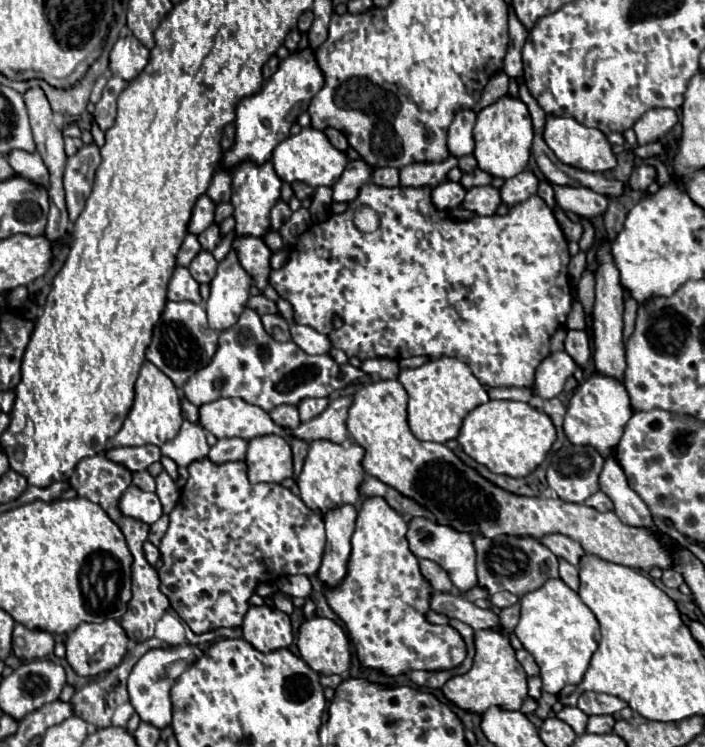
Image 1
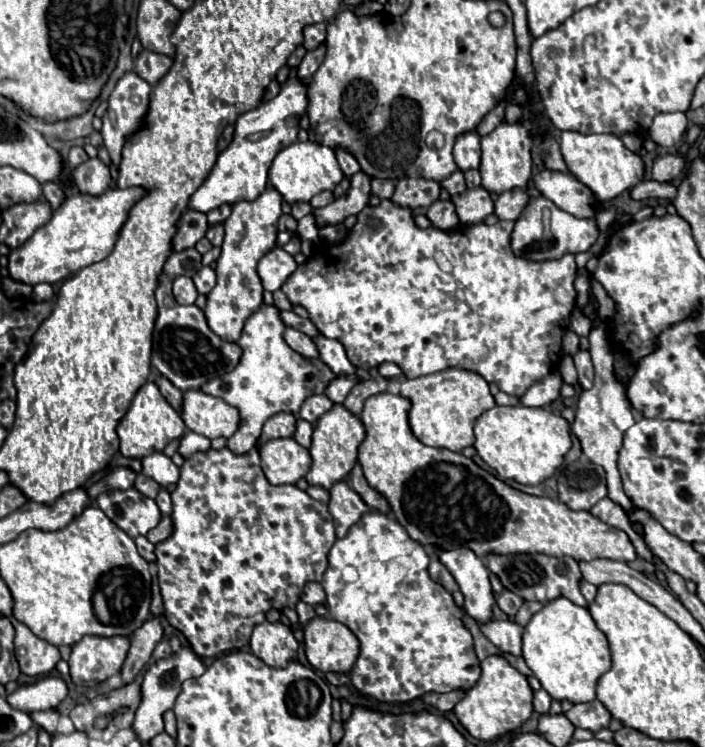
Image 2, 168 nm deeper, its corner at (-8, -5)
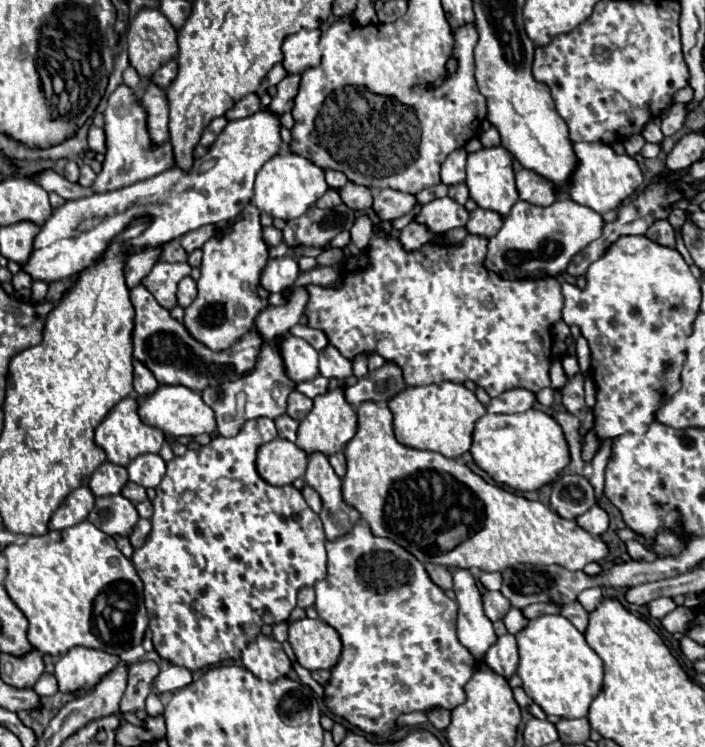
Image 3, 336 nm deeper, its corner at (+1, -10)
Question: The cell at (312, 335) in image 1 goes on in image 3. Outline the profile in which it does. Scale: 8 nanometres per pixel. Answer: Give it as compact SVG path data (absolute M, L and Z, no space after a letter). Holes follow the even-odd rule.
M328 344L324 350L320 350L320 374L326 378L346 380L352 376L352 362Z

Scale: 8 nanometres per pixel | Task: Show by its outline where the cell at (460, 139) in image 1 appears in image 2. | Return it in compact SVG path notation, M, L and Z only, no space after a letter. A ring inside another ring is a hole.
M475 131L463 133L453 147L453 157L455 157L455 163L457 163L459 171L465 173L469 169L477 169L479 167L479 157L481 157L479 135Z

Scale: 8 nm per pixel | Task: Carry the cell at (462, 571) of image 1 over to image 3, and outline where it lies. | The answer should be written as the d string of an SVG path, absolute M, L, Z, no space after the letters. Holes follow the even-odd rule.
M458 568L454 572L454 592L458 602L458 640L480 660L496 642L496 634L490 618L486 618L482 596L470 570Z

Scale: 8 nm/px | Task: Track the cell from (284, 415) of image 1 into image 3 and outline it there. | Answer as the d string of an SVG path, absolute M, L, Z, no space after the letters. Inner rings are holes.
M270 418L248 420L236 436L232 436L232 438L222 438L222 436L214 438L210 444L200 446L198 450L188 450L184 456L172 458L168 462L166 476L162 478L160 486L156 488L156 498L152 502L154 516L150 518L152 532L148 534L146 544L134 552L132 564L134 564L138 576L144 582L144 602L146 602L146 610L148 610L148 618L150 618L150 632L152 632L154 648L170 664L184 666L190 672L194 672L194 670L218 664L222 660L240 658L242 648L260 634L262 624L284 622L290 616L290 612L294 610L294 606L296 606L298 590L304 588L304 586L314 586L316 580L322 580L326 576L326 536L324 536L320 516L308 508L308 504L304 502L300 490L296 490L294 486L282 486L282 488L270 486L256 472L256 450L262 444L266 444L266 442L270 442L274 438L278 438L274 420L270 420Z

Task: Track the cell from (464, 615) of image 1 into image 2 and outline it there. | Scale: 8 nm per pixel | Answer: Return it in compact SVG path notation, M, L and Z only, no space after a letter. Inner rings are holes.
M491 621L481 627L483 635L501 651L511 655L521 655L523 627L515 621Z

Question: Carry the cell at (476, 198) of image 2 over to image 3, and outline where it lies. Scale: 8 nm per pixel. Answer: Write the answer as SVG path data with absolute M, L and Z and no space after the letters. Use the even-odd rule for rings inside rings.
M446 196L446 198L436 198L430 204L424 204L416 220L426 224L428 230L436 234L444 234L452 228L466 226L466 222L470 220L470 212L462 204Z

